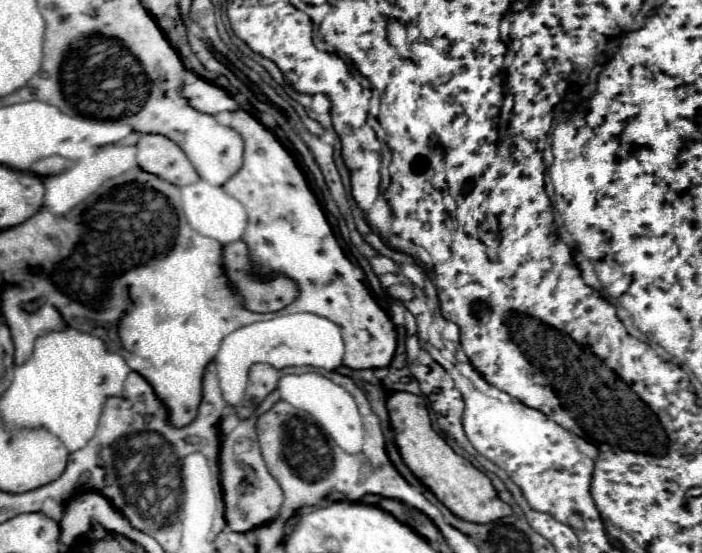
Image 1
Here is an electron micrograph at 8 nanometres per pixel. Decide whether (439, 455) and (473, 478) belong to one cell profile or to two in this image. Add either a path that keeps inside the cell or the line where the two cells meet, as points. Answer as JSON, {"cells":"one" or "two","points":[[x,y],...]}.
{"cells":"one","points":[[456,466]]}

